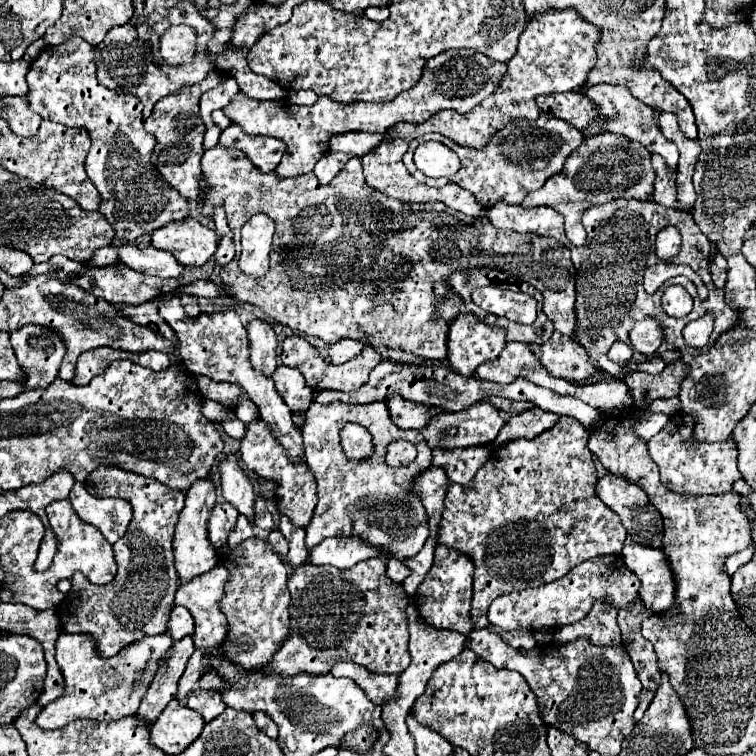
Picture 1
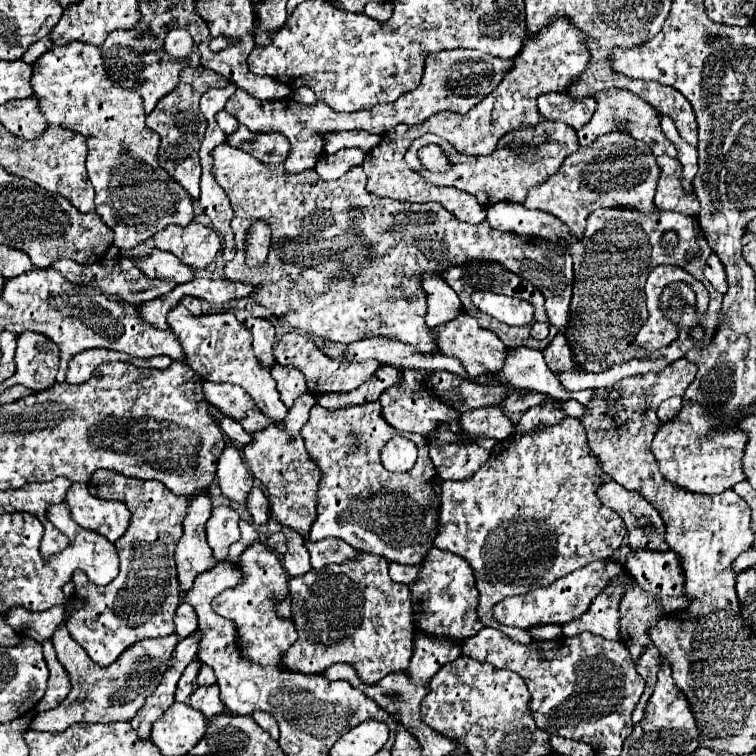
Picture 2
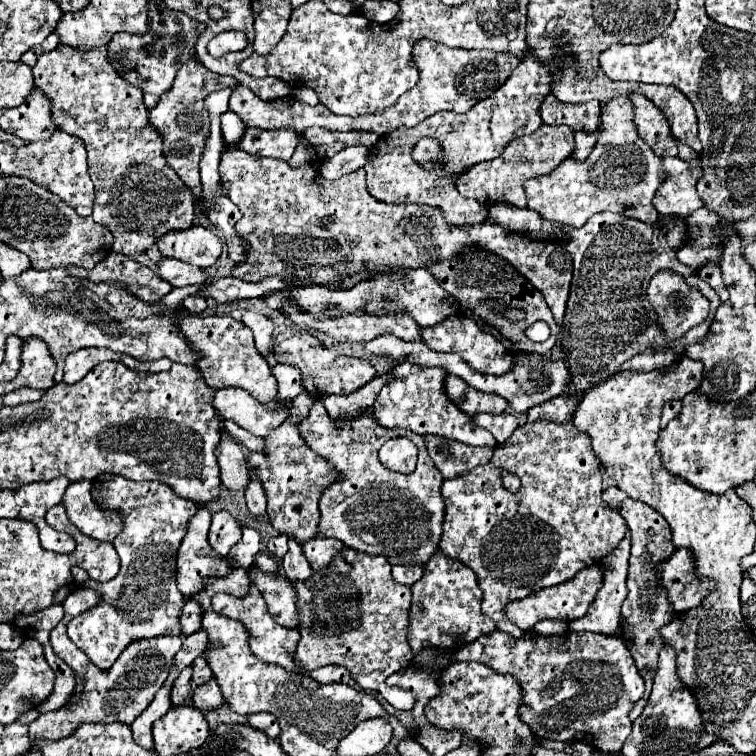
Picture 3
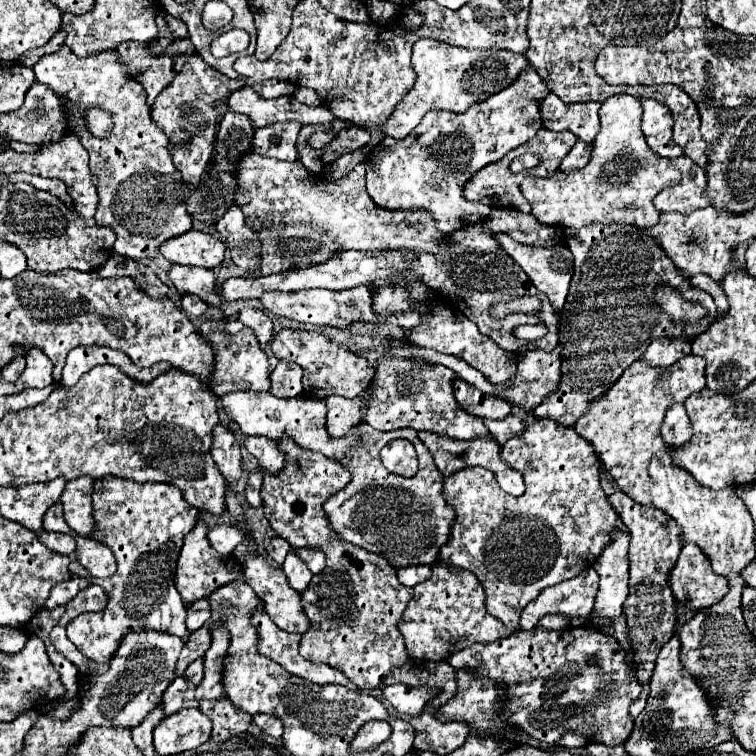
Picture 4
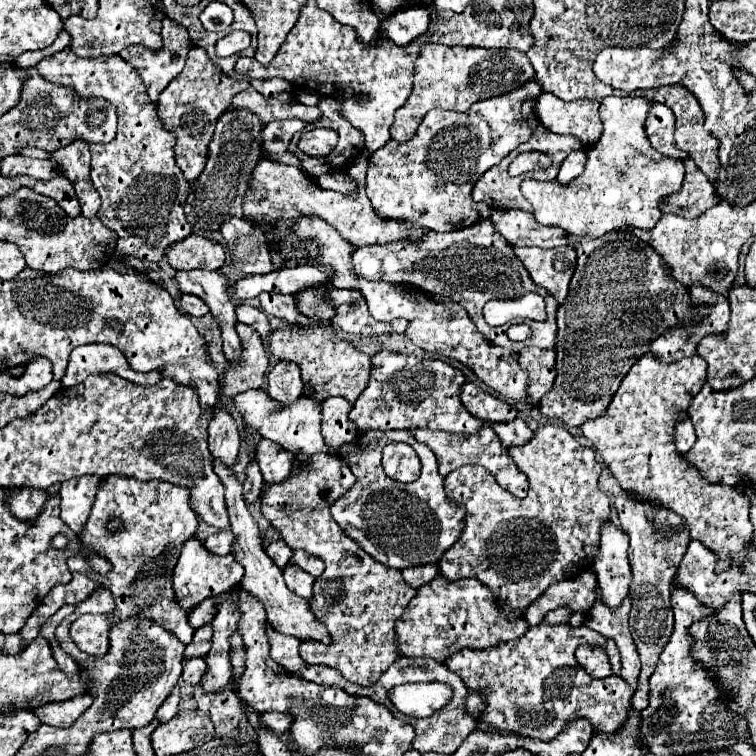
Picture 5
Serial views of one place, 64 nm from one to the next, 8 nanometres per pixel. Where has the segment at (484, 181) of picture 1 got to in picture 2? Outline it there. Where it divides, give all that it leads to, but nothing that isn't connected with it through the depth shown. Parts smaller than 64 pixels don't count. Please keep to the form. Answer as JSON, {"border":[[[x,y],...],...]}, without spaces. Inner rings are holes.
{"border":[[[540,120],[540,124],[536,124],[536,128],[516,128],[516,132],[508,132],[508,136],[502,136],[500,144],[498,144],[498,148],[496,148],[496,152],[492,156],[458,154],[444,138],[428,133],[412,142],[412,146],[408,148],[404,160],[414,172],[418,172],[430,184],[454,186],[458,190],[464,190],[464,192],[476,196],[476,200],[482,206],[490,206],[490,204],[496,204],[496,202],[522,204],[526,200],[528,190],[538,186],[538,184],[542,184],[542,182],[546,182],[554,172],[558,172],[562,162],[572,152],[576,152],[578,146],[580,144],[576,140],[576,130],[574,128],[570,128],[564,122]],[[426,144],[438,144],[450,156],[454,168],[450,172],[446,172],[446,174],[430,174],[430,172],[422,170],[420,164],[418,164],[416,154]]]}

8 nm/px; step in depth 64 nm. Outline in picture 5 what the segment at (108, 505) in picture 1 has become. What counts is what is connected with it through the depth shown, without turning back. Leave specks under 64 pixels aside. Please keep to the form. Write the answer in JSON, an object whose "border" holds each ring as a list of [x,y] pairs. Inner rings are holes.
{"border":[[[80,476],[62,482],[60,498],[62,512],[60,518],[70,526],[72,532],[80,534],[90,514],[90,496],[96,496],[98,476]]]}

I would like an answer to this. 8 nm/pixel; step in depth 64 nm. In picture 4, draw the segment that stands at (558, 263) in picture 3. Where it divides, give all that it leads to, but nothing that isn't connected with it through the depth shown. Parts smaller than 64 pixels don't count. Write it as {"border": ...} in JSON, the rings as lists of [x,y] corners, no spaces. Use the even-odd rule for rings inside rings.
{"border":[[[244,154],[236,164],[234,176],[238,184],[234,202],[242,208],[246,216],[244,222],[256,230],[258,240],[262,244],[260,268],[246,272],[244,278],[280,274],[292,268],[312,268],[312,264],[322,264],[324,260],[330,260],[336,248],[340,248],[340,252],[354,248],[360,252],[398,250],[398,252],[416,252],[416,254],[422,254],[422,252],[432,254],[448,248],[448,240],[444,240],[444,234],[436,228],[436,220],[432,220],[430,212],[424,212],[424,210],[392,212],[388,208],[376,208],[364,186],[364,164],[358,164],[356,170],[352,170],[344,178],[328,182],[320,174],[310,174],[300,160],[282,162],[282,160],[264,158],[258,154]],[[494,234],[494,240],[500,244],[500,248],[504,248],[504,252],[508,252],[508,256],[512,256],[512,260],[528,274],[530,282],[548,296],[552,308],[556,312],[562,310],[564,302],[566,302],[566,294],[568,294],[568,284],[572,278],[572,254],[566,246],[556,246],[556,248],[540,248],[540,246],[526,246],[520,244],[512,238],[508,238],[508,234]]]}

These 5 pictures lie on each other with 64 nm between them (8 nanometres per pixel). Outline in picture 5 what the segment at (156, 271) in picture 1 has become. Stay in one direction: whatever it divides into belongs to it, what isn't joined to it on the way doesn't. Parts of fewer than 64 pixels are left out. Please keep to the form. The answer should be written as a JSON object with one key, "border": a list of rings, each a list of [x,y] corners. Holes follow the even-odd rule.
{"border":[[[184,270],[176,272],[176,282],[180,286],[180,292],[184,294],[196,294],[202,298],[214,318],[218,320],[222,328],[222,340],[224,340],[224,354],[228,360],[240,358],[240,338],[236,334],[236,314],[234,314],[234,302],[228,294],[228,280],[220,272],[210,270]]]}

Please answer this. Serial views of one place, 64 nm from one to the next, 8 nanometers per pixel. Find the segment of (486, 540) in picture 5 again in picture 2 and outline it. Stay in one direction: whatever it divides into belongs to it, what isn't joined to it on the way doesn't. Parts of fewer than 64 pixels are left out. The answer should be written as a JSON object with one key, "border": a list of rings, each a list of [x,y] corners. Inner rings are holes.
{"border":[[[566,416],[560,424],[556,426],[548,426],[548,428],[542,428],[538,432],[532,432],[532,434],[512,434],[508,436],[506,440],[498,442],[496,448],[492,448],[490,452],[490,458],[488,462],[470,478],[470,480],[462,480],[462,482],[444,482],[442,484],[442,502],[440,502],[440,512],[438,512],[438,536],[434,540],[434,546],[442,548],[442,550],[450,550],[462,558],[466,558],[474,570],[474,578],[476,578],[476,588],[478,588],[478,616],[480,616],[480,622],[484,626],[494,626],[498,630],[502,630],[510,640],[516,640],[518,644],[530,644],[532,636],[528,636],[528,630],[522,630],[522,628],[508,628],[508,626],[502,626],[498,624],[494,618],[492,618],[492,606],[500,600],[504,600],[506,596],[514,596],[514,594],[524,594],[524,592],[530,592],[530,590],[536,590],[540,586],[546,586],[546,584],[552,584],[554,580],[574,572],[576,568],[582,568],[594,560],[602,560],[602,558],[610,558],[624,542],[626,538],[626,526],[622,522],[622,518],[606,508],[598,496],[596,496],[596,488],[600,486],[600,466],[598,466],[598,460],[596,456],[592,456],[590,448],[588,448],[588,442],[586,442],[586,432],[584,432],[584,426],[576,420],[576,418],[570,418]]]}

